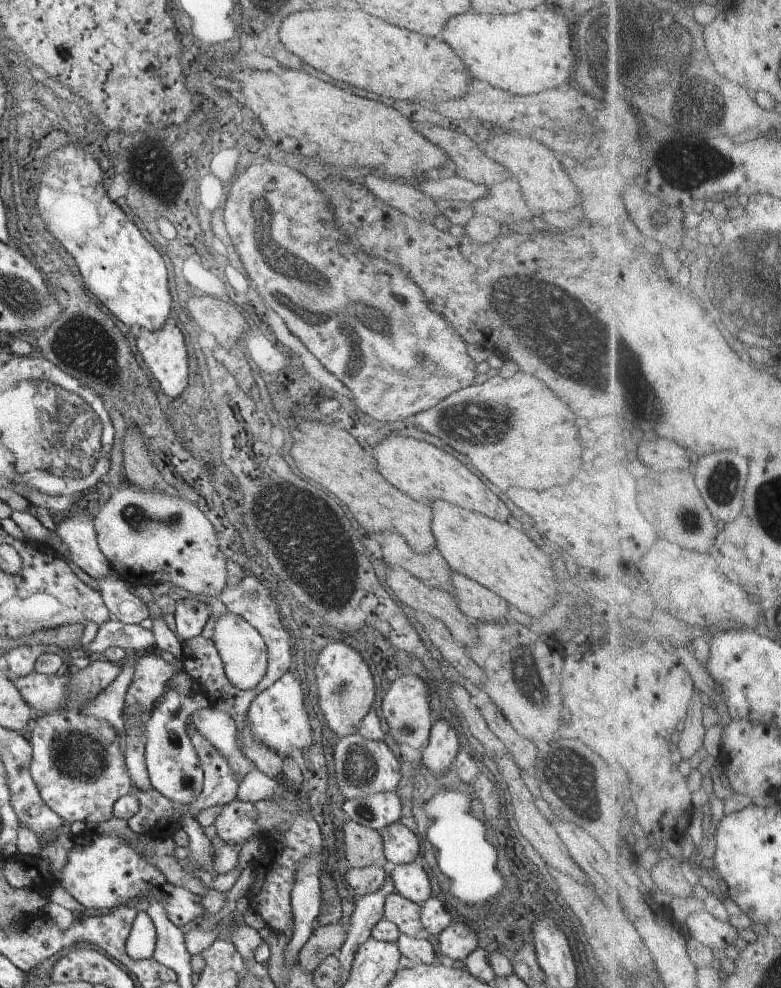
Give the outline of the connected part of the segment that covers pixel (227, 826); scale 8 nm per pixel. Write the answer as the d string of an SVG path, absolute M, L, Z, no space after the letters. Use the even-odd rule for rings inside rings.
M236 798L227 802L222 808L222 814L214 820L217 836L228 844L240 846L242 843L254 838L260 832L258 812L251 802L242 802Z

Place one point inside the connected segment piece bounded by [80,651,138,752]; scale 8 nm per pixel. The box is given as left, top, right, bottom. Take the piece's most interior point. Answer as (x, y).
(109, 705)

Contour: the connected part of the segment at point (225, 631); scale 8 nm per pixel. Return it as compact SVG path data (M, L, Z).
M224 612L214 623L214 635L211 638L223 660L225 674L229 681L240 690L252 689L266 674L267 645L262 635L242 616Z

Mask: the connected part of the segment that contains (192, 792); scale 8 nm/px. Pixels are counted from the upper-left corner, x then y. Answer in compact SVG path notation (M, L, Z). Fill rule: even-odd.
M170 688L165 691L160 704L153 707L145 724L145 763L151 785L172 802L186 803L186 810L188 804L198 798L203 787L203 768L196 749L190 742L187 726L196 710L211 705L204 692L197 691L194 696L184 696L178 690Z

